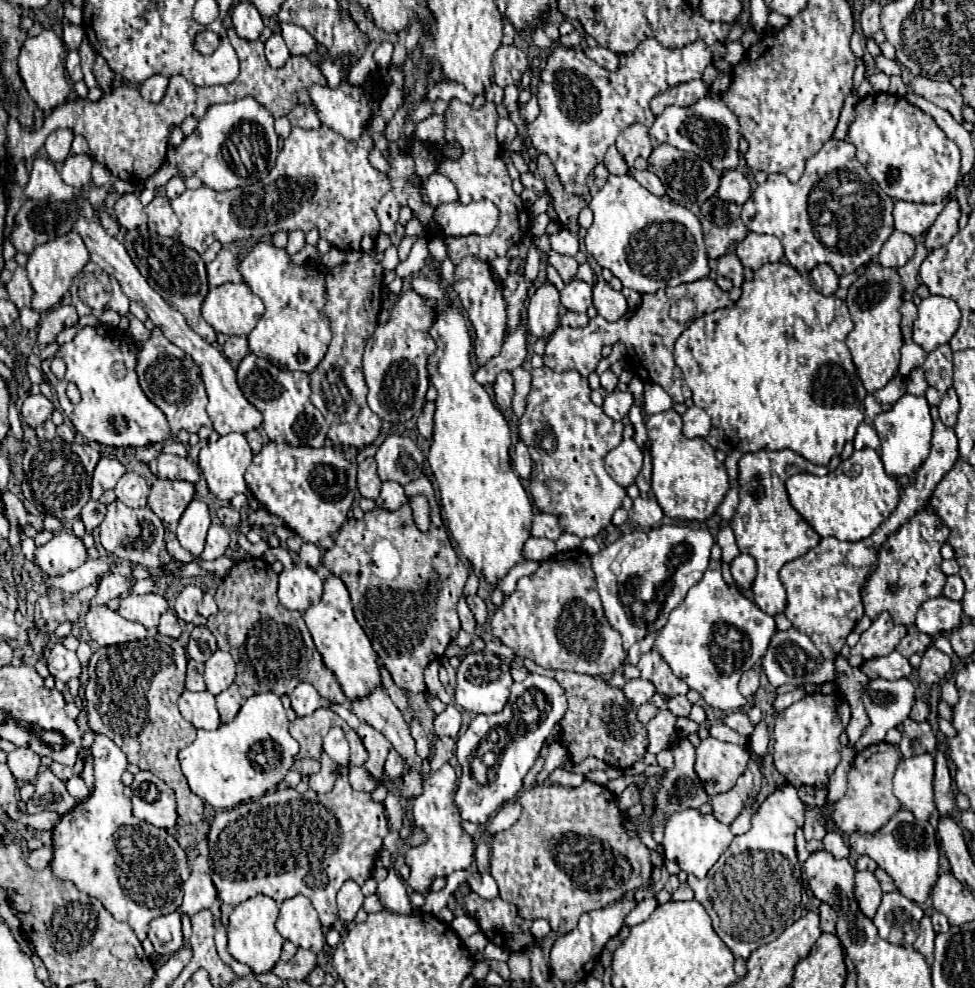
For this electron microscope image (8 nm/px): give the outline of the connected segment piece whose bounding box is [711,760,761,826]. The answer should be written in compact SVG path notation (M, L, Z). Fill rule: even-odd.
M749 760L747 772L737 780L737 784L729 792L711 798L713 816L721 824L729 826L741 814L741 810L755 800L759 790L761 790L761 770L753 760Z

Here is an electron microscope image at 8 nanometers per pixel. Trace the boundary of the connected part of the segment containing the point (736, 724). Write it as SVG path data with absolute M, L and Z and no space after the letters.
M735 710L735 712L731 712L731 714L725 714L723 718L721 718L721 722L723 724L727 724L729 728L733 728L735 732L739 732L739 734L743 734L743 736L751 736L753 734L753 722L749 720L749 716L747 716L747 710Z

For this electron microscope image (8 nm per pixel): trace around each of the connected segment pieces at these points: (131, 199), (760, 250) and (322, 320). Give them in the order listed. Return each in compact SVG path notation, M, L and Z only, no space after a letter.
M123 194L115 204L115 216L117 216L119 224L127 230L139 228L147 220L147 216L143 212L143 204L139 202L137 194Z
M749 232L745 240L737 244L737 256L743 266L757 270L763 264L779 262L783 258L783 246L775 236Z
M259 240L251 246L251 250L239 262L237 270L241 272L243 282L251 288L251 292L257 294L265 304L265 314L249 334L249 350L255 356L265 358L279 368L311 372L325 356L327 346L331 342L329 316L325 316L325 272L321 270L321 266L315 266L315 264L297 266L291 262L291 256L285 248L275 248L273 242Z

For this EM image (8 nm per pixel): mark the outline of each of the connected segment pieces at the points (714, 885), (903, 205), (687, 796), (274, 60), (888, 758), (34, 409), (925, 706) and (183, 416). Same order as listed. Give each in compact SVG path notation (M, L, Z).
M787 784L785 788L765 798L765 802L757 808L751 820L751 830L743 836L733 838L731 846L717 860L717 864L709 870L709 876L705 876L703 880L689 876L687 882L695 892L695 900L703 904L703 908L713 920L713 930L727 944L733 956L749 958L753 950L777 938L779 924L793 924L795 920L801 918L803 908L799 906L801 906L803 886L801 886L801 866L797 862L795 832L803 828L803 824L805 824L805 804L797 796L795 786Z
M947 196L941 204L917 204L917 202L895 202L893 208L893 218L895 218L895 230L905 232L913 238L925 234L933 220L937 220L937 216L941 214L941 210L945 208L945 204L951 198Z
M679 738L671 752L675 756L675 768L663 774L655 794L655 808L663 810L665 816L687 808L699 808L709 800L693 770L695 746L687 738Z
M273 34L267 42L265 42L265 56L271 68L281 68L287 60L289 60L289 50L285 46L285 40L281 34Z
M889 742L873 744L855 756L851 770L847 774L849 784L847 784L845 796L829 804L829 818L841 832L845 834L877 832L901 808L901 802L893 796L893 774L899 762L901 762L901 754L897 746Z
M37 394L37 396L27 396L27 400L23 402L23 408L21 408L21 418L25 424L29 424L31 428L43 424L45 420L51 418L51 412L53 412L53 402L49 398L45 398L43 394Z
M917 700L917 702L915 702L915 710L911 712L911 718L917 720L917 722L923 722L923 720L929 718L929 712L931 712L929 702L925 702L925 700Z
M153 330L149 340L141 346L139 360L137 360L137 374L139 384L145 392L145 396L163 410L163 414L169 420L171 432L177 436L181 428L187 432L197 432L201 426L211 426L211 420L205 412L207 406L207 394L201 380L201 372L193 358L185 354L181 348L177 348L173 342L169 342L161 330Z

